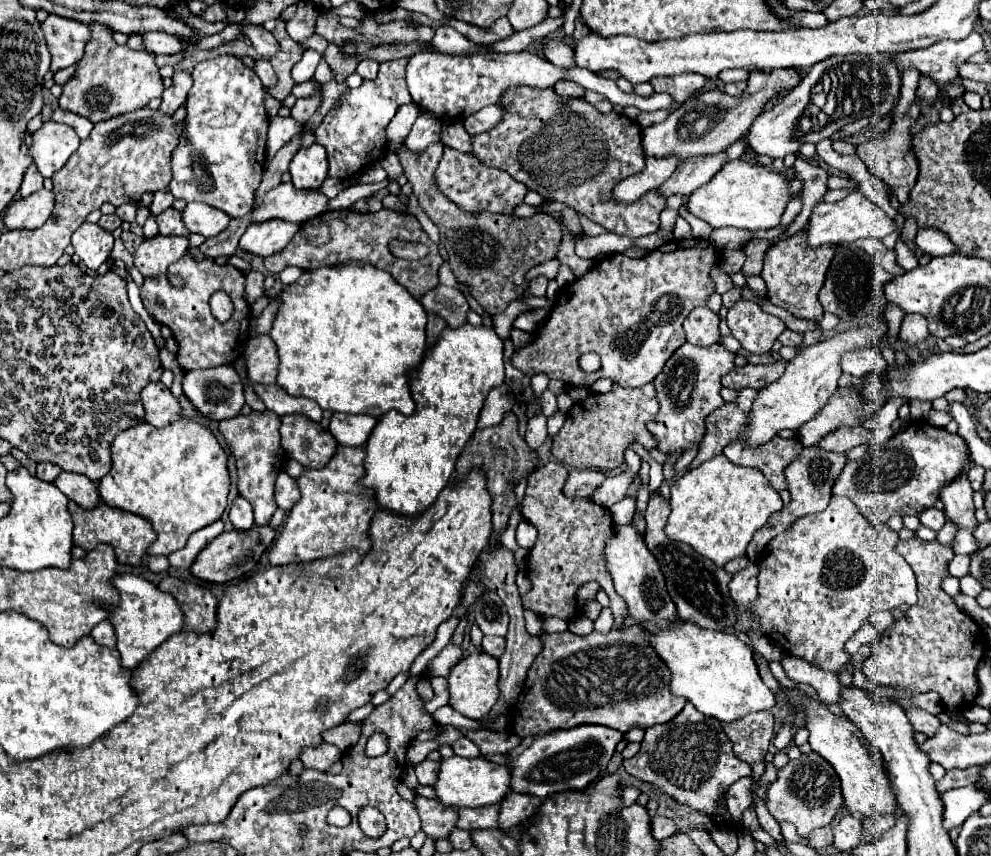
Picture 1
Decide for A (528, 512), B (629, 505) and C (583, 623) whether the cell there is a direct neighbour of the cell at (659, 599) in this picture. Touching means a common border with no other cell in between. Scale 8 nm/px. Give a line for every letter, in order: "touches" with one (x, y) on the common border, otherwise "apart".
A: touches (603, 549)
B: touches (622, 524)
C: apart

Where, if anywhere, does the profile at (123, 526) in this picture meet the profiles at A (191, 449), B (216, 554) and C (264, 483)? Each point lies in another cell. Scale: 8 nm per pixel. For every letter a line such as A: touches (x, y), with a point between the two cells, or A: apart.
A: touches (135, 515)
B: apart
C: apart

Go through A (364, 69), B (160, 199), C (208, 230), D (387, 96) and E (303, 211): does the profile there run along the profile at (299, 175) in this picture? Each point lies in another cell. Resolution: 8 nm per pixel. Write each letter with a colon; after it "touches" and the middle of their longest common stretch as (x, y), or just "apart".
A: apart
B: apart
C: apart
D: touches (326, 156)
E: touches (302, 189)

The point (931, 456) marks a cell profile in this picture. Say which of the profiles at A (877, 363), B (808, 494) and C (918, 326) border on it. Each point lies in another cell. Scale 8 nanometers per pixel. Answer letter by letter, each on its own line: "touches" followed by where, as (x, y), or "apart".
A: apart
B: touches (837, 477)
C: apart

